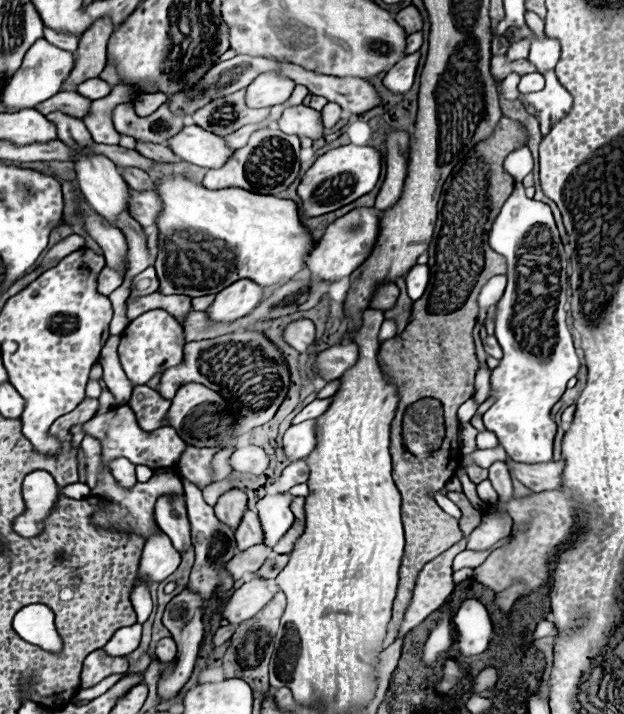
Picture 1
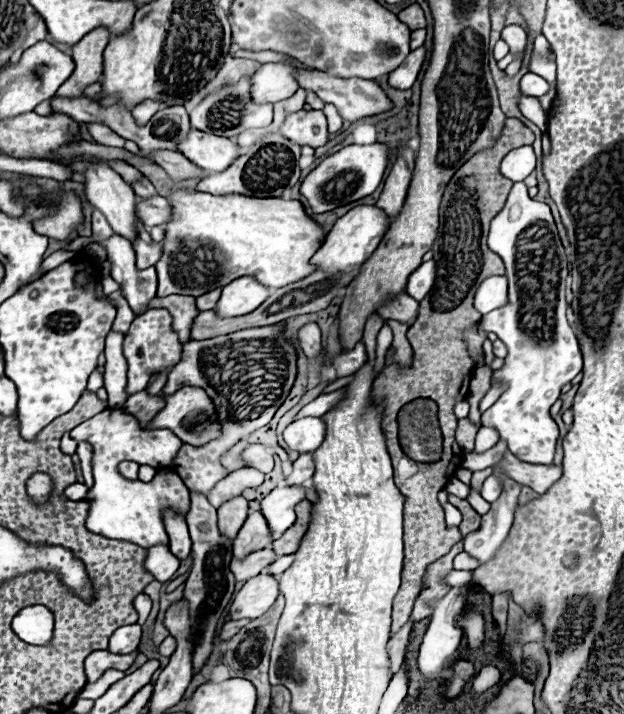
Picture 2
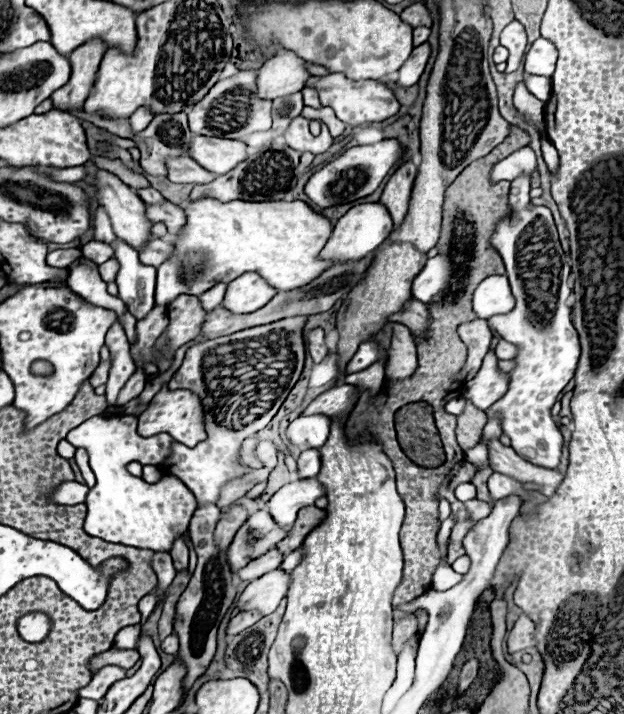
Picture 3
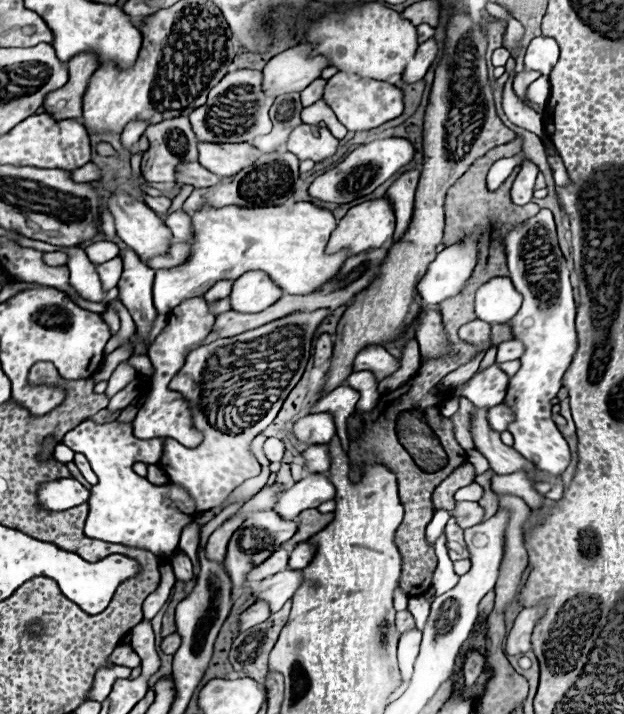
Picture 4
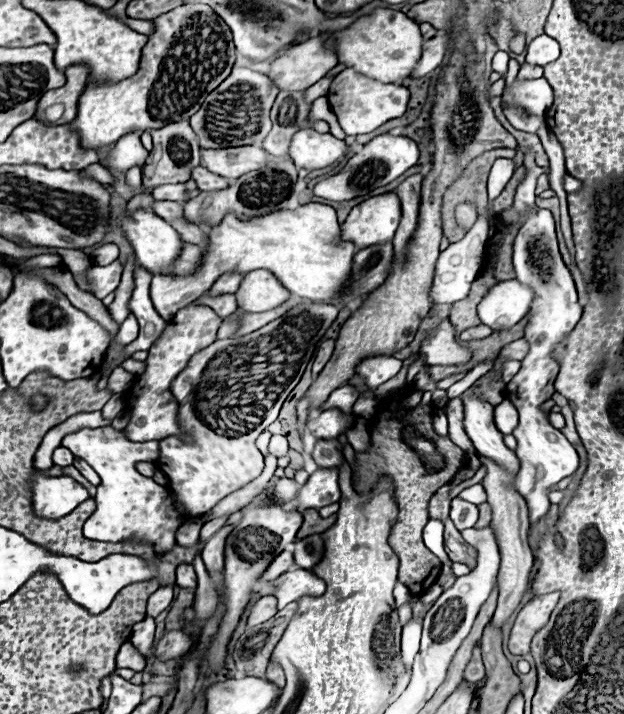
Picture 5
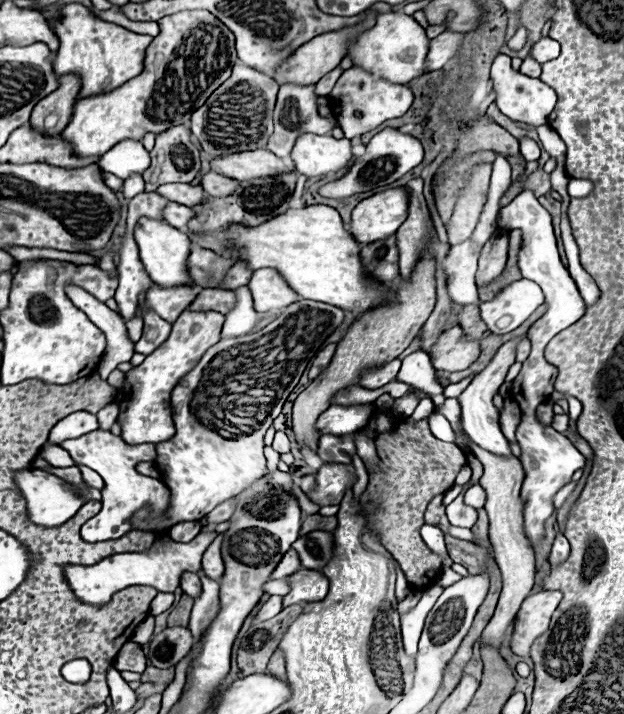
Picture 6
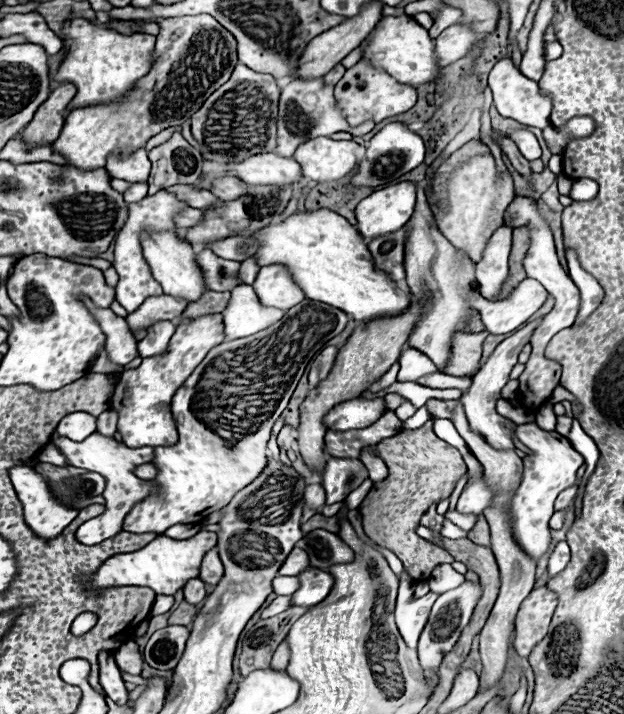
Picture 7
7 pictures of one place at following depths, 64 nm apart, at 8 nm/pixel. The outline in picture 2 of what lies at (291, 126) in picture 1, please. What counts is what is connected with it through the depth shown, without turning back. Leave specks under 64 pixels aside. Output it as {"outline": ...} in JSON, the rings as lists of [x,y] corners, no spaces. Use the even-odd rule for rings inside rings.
{"outline":[[[320,110],[294,112],[292,116],[286,118],[280,132],[284,138],[296,142],[298,146],[320,148],[328,142],[328,126]],[[314,128],[318,128],[318,132],[314,132]]]}

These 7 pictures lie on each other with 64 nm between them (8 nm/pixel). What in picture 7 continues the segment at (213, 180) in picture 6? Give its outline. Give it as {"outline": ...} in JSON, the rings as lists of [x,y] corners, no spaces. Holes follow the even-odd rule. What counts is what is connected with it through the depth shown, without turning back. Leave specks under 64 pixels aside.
{"outline":[[[228,176],[228,178],[216,180],[212,192],[214,192],[220,200],[238,200],[238,198],[242,198],[242,196],[248,194],[248,186],[246,186],[242,180]]]}

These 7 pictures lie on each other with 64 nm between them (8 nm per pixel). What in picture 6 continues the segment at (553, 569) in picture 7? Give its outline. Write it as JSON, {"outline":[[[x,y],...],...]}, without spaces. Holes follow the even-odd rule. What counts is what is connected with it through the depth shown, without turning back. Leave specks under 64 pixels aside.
{"outline":[[[558,532],[558,534],[556,534],[556,540],[554,540],[554,546],[552,546],[552,550],[550,550],[550,558],[548,558],[548,560],[550,560],[552,566],[558,566],[558,564],[566,562],[568,554],[570,554],[570,544],[568,544],[568,540]]]}

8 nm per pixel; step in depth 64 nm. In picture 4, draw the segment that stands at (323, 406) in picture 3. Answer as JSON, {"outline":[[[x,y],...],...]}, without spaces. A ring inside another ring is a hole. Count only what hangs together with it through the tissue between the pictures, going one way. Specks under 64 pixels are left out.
{"outline":[[[338,386],[310,408],[310,412],[332,412],[332,416],[336,416],[337,435],[345,452],[348,451],[350,442],[347,434],[347,419],[354,412],[356,402],[358,402],[358,392],[354,388]]]}

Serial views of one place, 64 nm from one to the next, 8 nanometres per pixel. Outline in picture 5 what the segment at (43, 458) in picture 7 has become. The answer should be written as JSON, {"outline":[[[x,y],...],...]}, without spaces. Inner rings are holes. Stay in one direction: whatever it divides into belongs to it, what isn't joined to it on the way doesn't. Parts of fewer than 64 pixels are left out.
{"outline":[[[58,446],[56,450],[54,450],[54,454],[52,454],[52,460],[54,460],[54,464],[56,466],[70,466],[72,462],[74,462],[74,456],[72,456],[72,452],[68,452],[64,446]]]}

